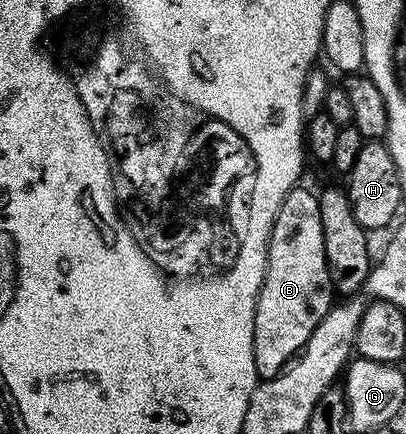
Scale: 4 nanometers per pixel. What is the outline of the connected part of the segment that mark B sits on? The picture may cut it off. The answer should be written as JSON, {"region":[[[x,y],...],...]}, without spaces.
{"region":[[[300,184],[289,190],[286,200],[282,200],[282,208],[278,208],[278,216],[274,220],[274,228],[268,241],[268,263],[254,312],[252,347],[257,379],[278,376],[300,353],[306,340],[310,340],[310,332],[318,328],[318,324],[328,315],[333,305],[334,291],[326,264],[326,244],[322,244],[322,212],[318,212],[318,197],[315,193],[311,194],[304,184]]]}

